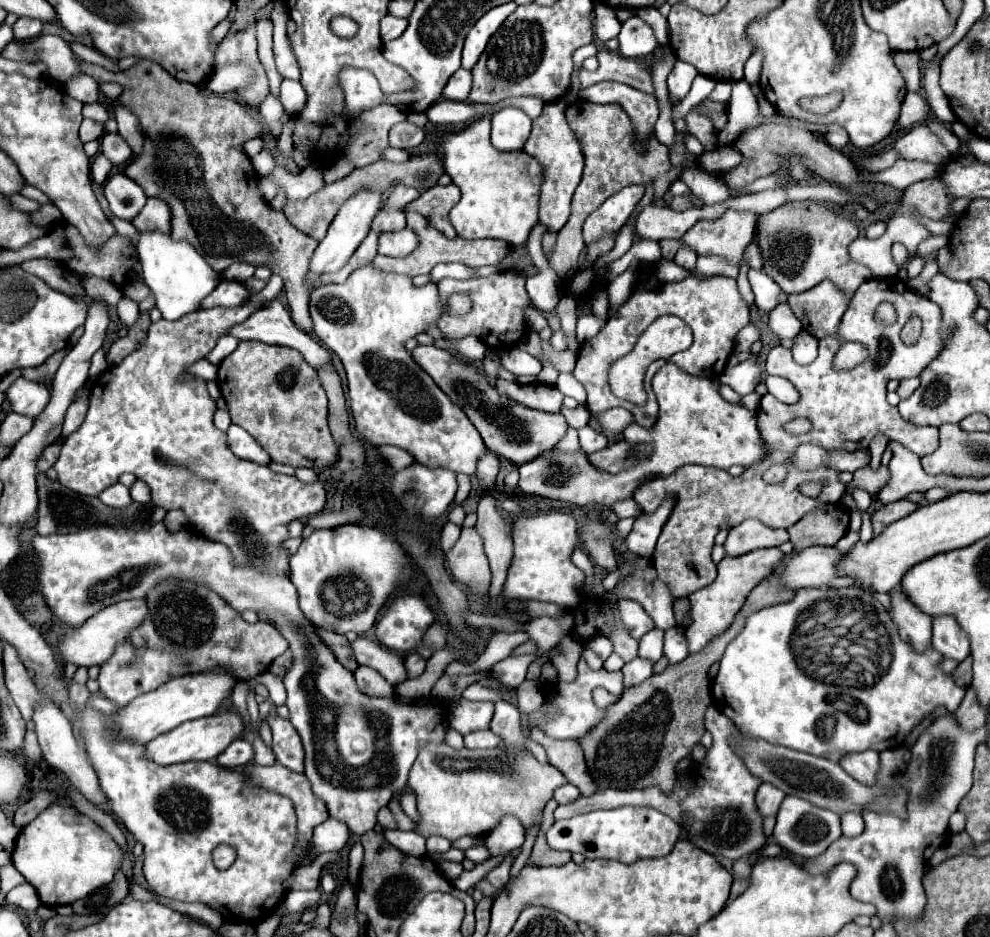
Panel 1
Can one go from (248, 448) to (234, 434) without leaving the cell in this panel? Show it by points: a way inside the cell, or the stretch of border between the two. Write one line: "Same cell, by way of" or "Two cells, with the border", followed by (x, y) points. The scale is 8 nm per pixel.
Same cell, by way of (244, 438)

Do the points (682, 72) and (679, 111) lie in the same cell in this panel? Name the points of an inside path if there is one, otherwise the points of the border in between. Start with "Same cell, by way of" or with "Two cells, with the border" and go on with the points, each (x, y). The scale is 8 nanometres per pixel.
Two cells, with the border (675, 105), (679, 104), (687, 96), (687, 93), (691, 91), (693, 81), (695, 80), (695, 77), (697, 77), (697, 75), (699, 74)

